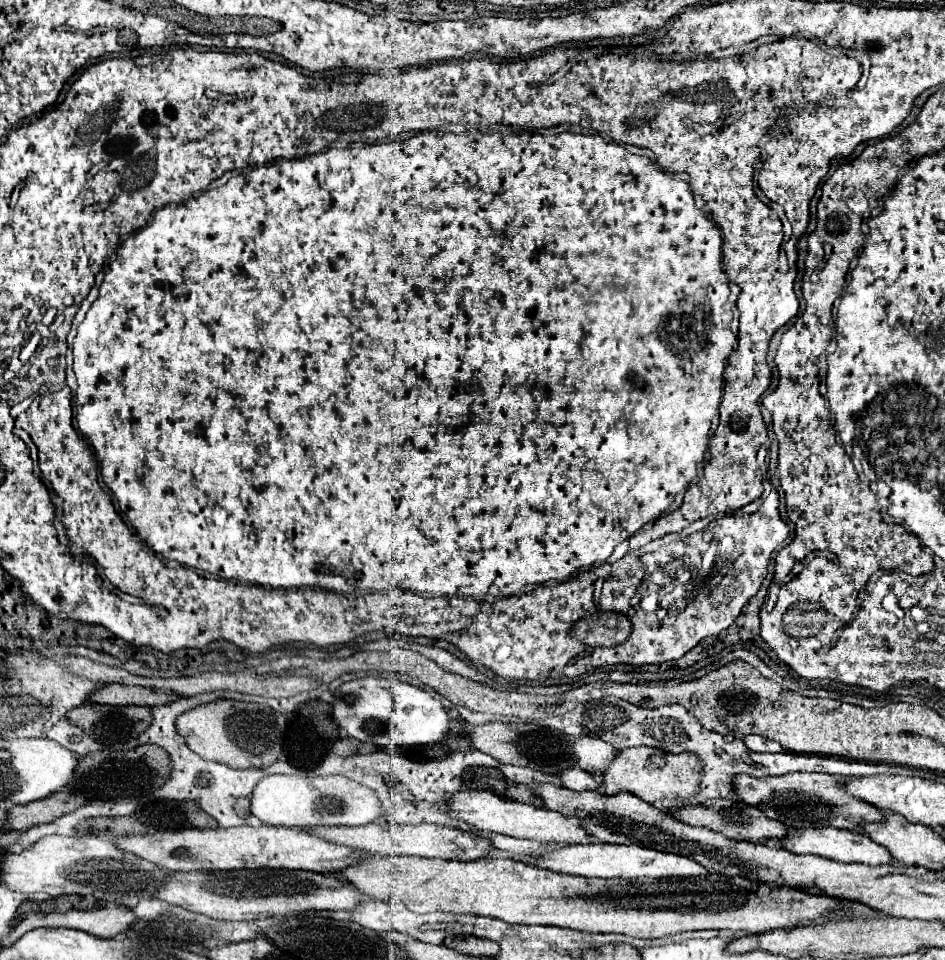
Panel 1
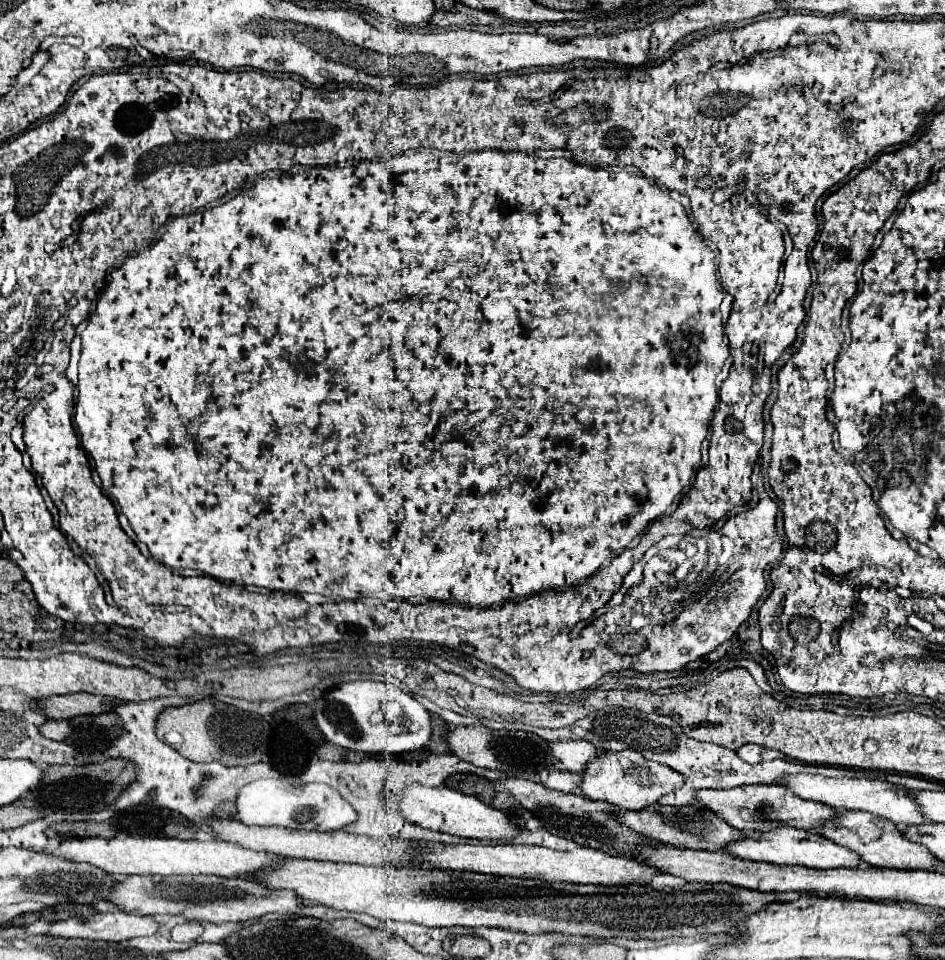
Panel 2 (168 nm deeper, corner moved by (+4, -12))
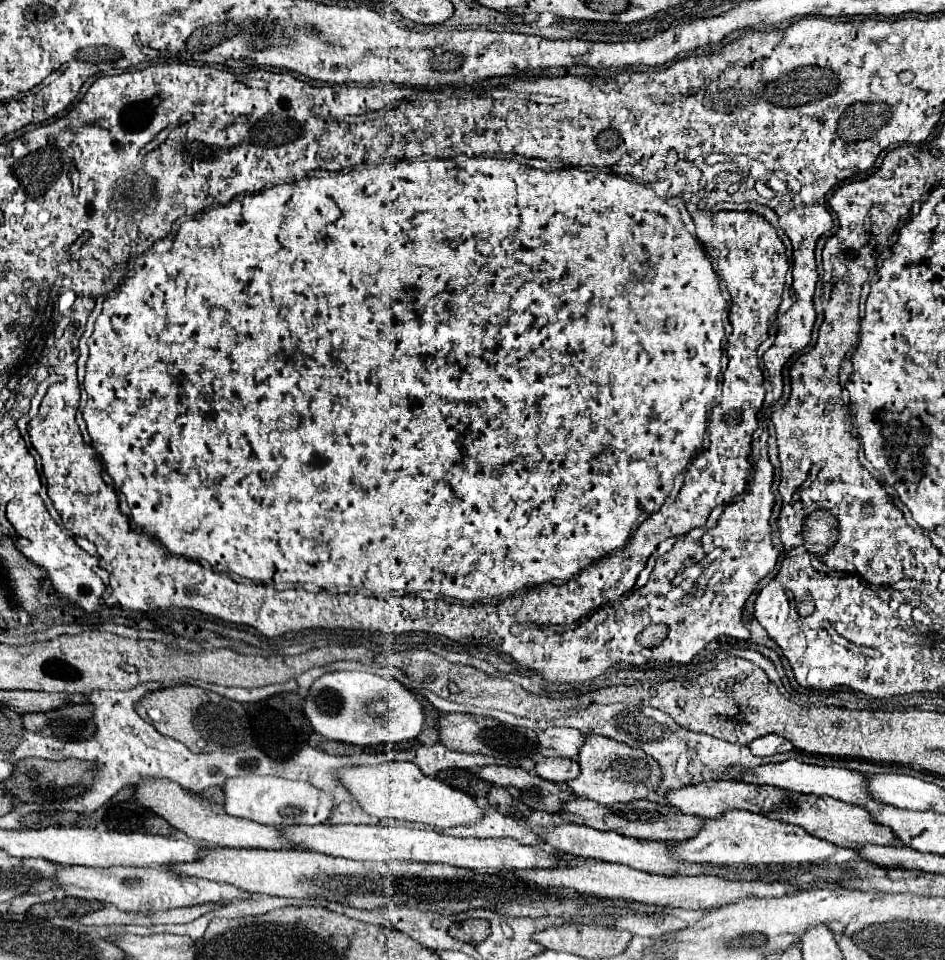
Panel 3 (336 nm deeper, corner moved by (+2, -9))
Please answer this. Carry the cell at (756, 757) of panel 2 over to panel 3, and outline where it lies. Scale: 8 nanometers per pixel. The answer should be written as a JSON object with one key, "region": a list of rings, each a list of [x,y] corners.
{"region":[[[764,735],[758,737],[750,743],[750,749],[754,755],[774,755],[774,753],[784,753],[784,751],[792,751],[794,745],[782,737],[782,735]]]}

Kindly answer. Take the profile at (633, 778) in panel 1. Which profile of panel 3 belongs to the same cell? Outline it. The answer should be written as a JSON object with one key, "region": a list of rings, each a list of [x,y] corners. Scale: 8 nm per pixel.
{"region":[[[586,735],[584,745],[580,747],[580,753],[576,757],[580,765],[580,775],[566,783],[566,789],[572,795],[592,799],[600,805],[614,805],[614,803],[628,803],[636,799],[644,799],[648,791],[656,789],[662,773],[656,761],[642,753],[642,749],[634,749],[628,745],[622,745],[620,741],[608,739],[608,737],[594,737]]]}

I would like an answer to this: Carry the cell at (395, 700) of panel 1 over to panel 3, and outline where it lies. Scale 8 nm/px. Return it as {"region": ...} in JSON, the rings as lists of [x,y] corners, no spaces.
{"region":[[[332,671],[316,679],[304,699],[304,715],[326,739],[352,745],[380,745],[416,739],[424,725],[422,705],[400,681],[364,671]]]}

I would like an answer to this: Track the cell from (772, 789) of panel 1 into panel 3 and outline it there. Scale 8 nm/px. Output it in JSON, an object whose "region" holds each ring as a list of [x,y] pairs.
{"region":[[[722,779],[722,781],[702,781],[698,785],[686,785],[682,789],[672,789],[670,793],[666,793],[666,801],[668,805],[676,807],[682,813],[688,815],[698,815],[698,817],[706,817],[706,819],[714,819],[720,817],[724,811],[728,809],[744,809],[744,811],[752,811],[752,813],[770,813],[774,809],[774,805],[786,801],[788,795],[778,789],[778,787],[768,787],[768,785],[750,785],[750,783],[742,783],[742,781],[732,781],[732,779]]]}

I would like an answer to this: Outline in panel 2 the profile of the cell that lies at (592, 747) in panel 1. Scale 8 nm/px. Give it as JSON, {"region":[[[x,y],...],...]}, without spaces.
{"region":[[[566,740],[552,744],[554,754],[554,766],[558,770],[566,772],[578,772],[582,774],[588,760],[594,760],[598,756],[596,748],[586,740]]]}

